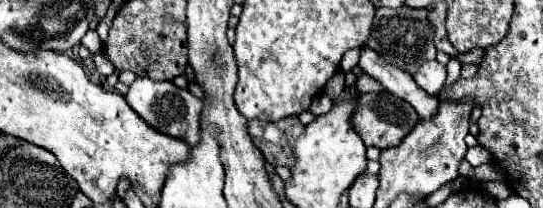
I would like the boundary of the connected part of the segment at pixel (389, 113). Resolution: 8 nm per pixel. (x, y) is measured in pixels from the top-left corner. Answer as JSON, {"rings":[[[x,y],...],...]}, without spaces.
{"rings":[[[381,91],[381,93],[361,93],[357,97],[357,107],[355,107],[355,113],[351,117],[351,123],[355,127],[355,131],[361,135],[363,143],[369,147],[369,145],[375,145],[379,149],[385,149],[385,147],[395,147],[401,143],[401,139],[417,125],[419,117],[415,113],[415,109],[403,101],[403,99],[397,99],[393,93],[389,91]]]}

